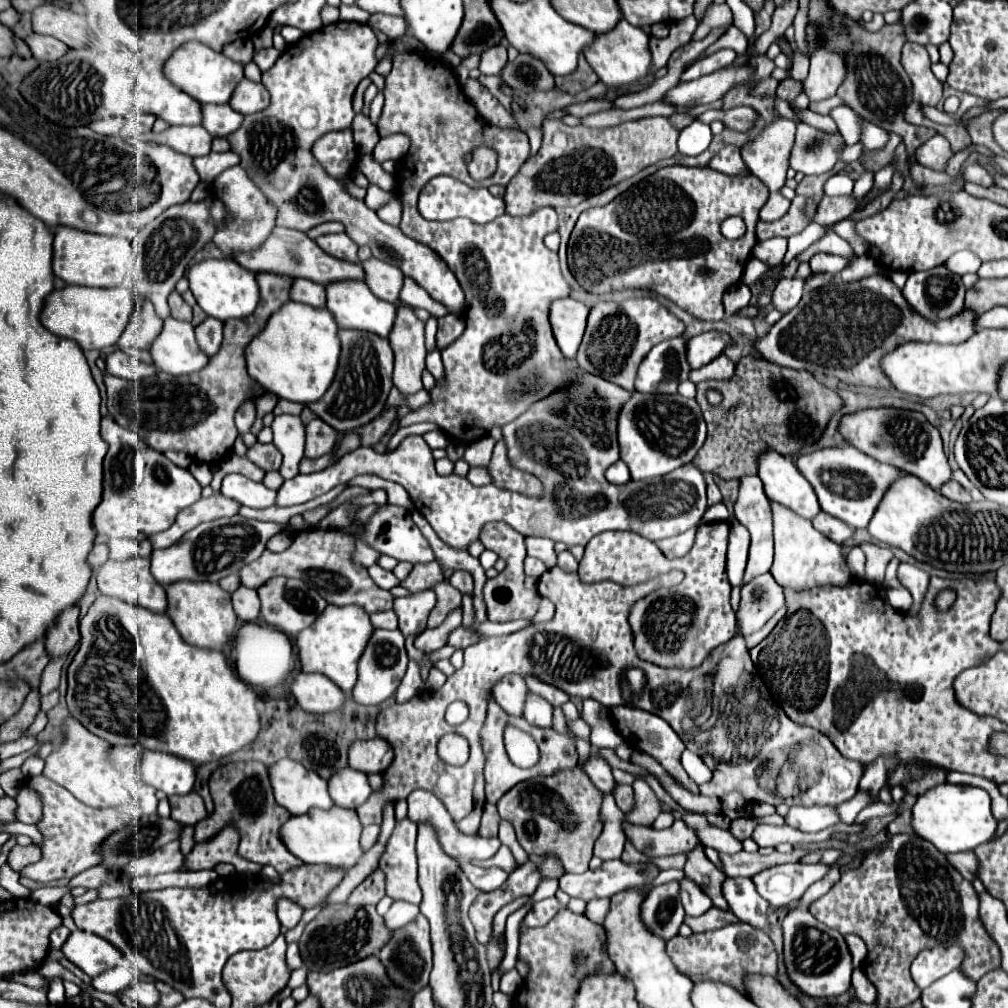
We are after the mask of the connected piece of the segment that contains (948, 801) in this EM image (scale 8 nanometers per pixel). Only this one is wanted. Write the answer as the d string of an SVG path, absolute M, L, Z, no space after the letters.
M944 783L918 797L912 809L912 827L922 839L934 843L942 853L962 853L974 851L978 845L992 841L998 831L998 821L992 815L990 797L984 789Z

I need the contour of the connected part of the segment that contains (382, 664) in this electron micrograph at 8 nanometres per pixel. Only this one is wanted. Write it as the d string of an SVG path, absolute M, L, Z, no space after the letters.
M376 629L368 641L366 651L362 653L362 659L358 661L358 683L352 691L352 699L360 705L380 705L386 699L396 695L396 689L406 673L408 655L404 649L404 635L400 629L388 631L388 629Z

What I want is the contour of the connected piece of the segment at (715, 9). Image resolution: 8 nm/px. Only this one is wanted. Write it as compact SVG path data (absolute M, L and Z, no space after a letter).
M710 5L702 23L694 33L694 39L704 39L716 27L728 27L730 21L732 21L732 13L728 5Z

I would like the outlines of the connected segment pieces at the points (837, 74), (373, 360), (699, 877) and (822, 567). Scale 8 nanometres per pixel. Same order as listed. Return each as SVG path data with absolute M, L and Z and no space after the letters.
M812 51L810 57L810 73L802 83L804 93L812 103L824 101L836 95L844 79L844 61L840 55L832 51Z
M340 329L338 337L342 341L342 355L334 383L322 399L310 403L308 407L336 431L346 431L350 427L366 425L384 409L388 393L392 389L394 351L388 339L380 339L378 335L366 331Z
M694 847L692 851L686 853L684 873L712 897L712 903L718 909L728 909L728 901L720 891L726 875L712 861L708 861L708 857L704 855L704 847Z
M772 503L772 511L774 511L774 565L770 573L774 575L780 587L808 591L824 585L848 585L852 581L852 575L842 555L842 545L824 537L820 531L812 527L808 519L802 519L800 515L790 511L788 507L782 507L780 503Z

